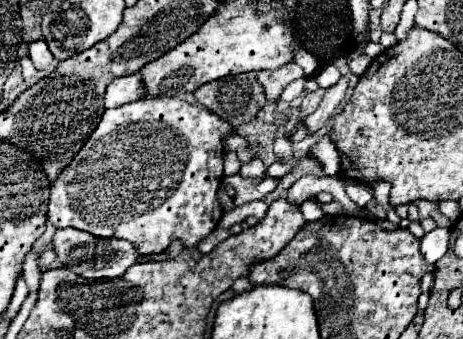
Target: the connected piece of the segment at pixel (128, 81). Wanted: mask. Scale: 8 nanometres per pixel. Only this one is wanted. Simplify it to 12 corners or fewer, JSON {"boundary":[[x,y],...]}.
{"boundary":[[140,75],[114,79],[104,107],[120,107],[144,97]]}

